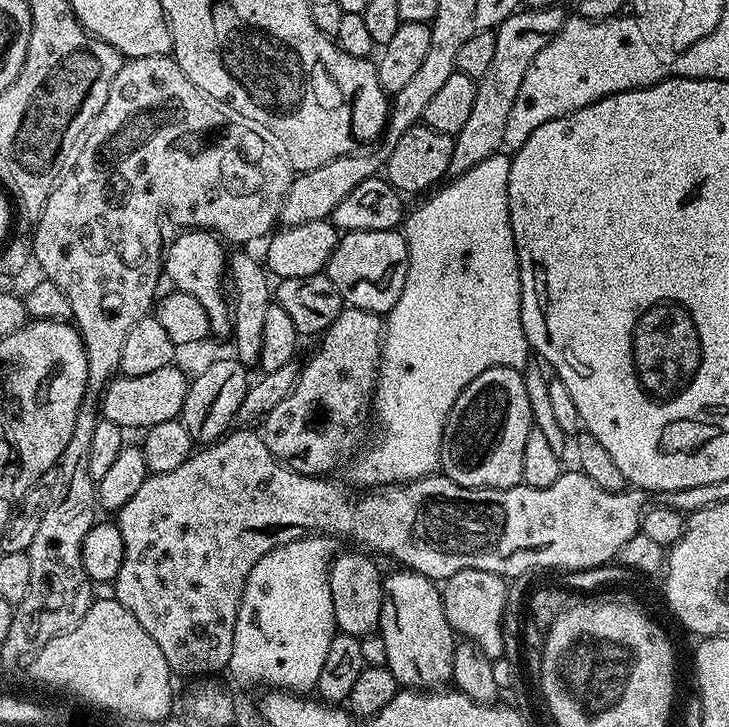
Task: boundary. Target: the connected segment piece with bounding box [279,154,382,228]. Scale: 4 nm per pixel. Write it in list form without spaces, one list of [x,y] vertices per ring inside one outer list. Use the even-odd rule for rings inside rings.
[[[353,154],[351,156],[339,156],[326,166],[318,166],[318,170],[299,173],[293,179],[290,190],[284,199],[284,205],[280,211],[279,223],[285,228],[290,226],[302,226],[302,222],[318,222],[327,220],[332,215],[332,211],[354,190],[354,186],[366,182],[370,177],[377,175],[382,168],[382,160],[376,156],[360,156]]]

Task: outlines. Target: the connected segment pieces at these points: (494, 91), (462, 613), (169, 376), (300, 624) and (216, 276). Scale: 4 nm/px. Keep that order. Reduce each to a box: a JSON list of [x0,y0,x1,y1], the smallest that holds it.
[[450,6,566,177],[440,570,509,661],[102,363,189,430],[228,534,338,694],[163,228,233,336]]

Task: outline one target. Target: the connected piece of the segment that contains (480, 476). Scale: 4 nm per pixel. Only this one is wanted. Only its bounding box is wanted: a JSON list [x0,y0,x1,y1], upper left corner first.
[440,368,533,488]

